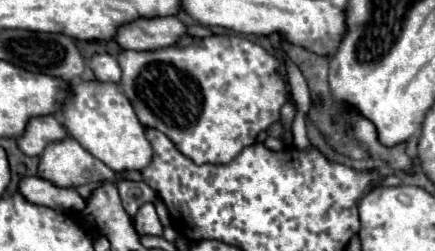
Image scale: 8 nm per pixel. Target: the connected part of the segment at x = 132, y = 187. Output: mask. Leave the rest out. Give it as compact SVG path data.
M124 180L118 184L118 192L122 198L122 204L126 208L128 214L136 214L136 210L146 202L157 203L158 196L156 192L144 184L144 182L132 182L132 180Z

